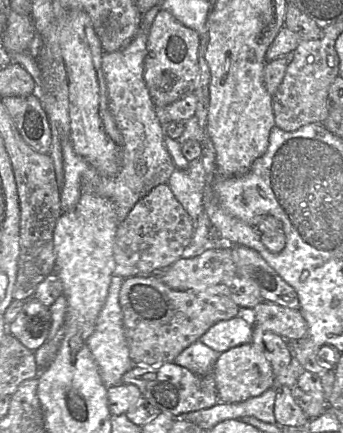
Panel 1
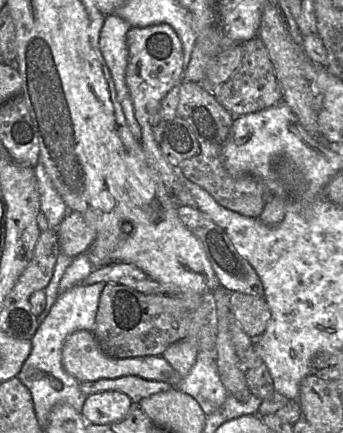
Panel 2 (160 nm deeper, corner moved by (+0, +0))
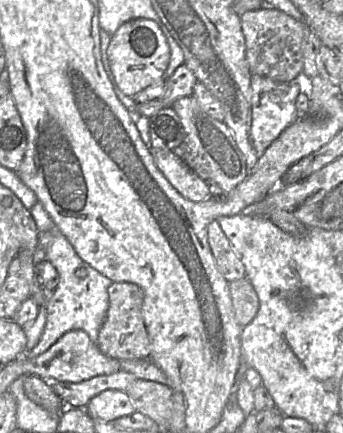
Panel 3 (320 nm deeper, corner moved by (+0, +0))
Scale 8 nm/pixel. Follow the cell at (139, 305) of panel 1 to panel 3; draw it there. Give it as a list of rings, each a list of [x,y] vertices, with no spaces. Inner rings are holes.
[[[113,281],[108,289],[109,308],[97,340],[100,351],[113,359],[149,359],[151,345],[142,312],[144,293],[134,283]]]

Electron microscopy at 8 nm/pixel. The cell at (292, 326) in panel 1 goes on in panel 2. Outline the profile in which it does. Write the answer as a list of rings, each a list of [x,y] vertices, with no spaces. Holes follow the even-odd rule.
[[[235,291],[230,297],[235,320],[253,338],[259,338],[266,330],[271,312],[264,297]]]

